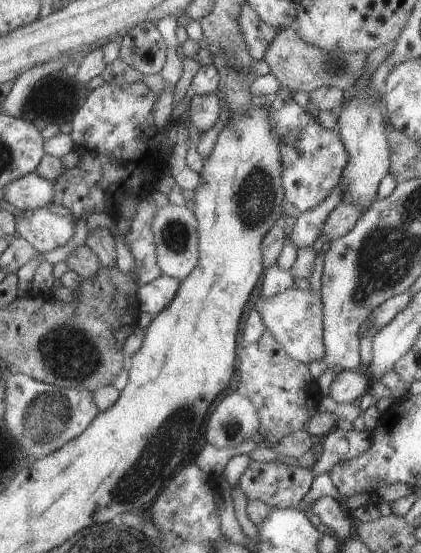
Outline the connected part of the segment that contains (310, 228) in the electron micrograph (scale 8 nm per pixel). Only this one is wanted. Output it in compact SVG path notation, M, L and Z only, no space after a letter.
M336 184L334 189L324 197L324 201L318 203L318 207L303 211L295 217L294 225L291 233L288 235L288 241L296 247L296 249L304 249L310 247L316 237L320 235L320 229L328 217L331 209L342 199L342 191L340 185Z

